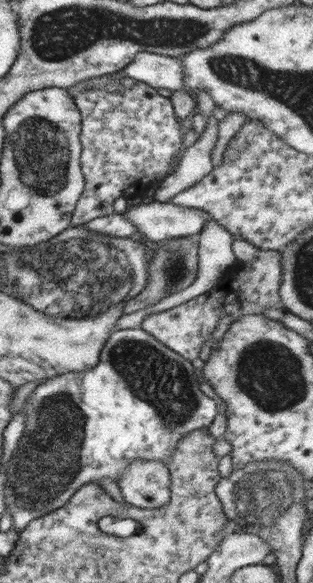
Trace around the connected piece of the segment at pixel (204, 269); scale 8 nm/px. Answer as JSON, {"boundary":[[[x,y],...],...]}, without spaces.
{"boundary":[[[208,216],[207,223],[205,227],[199,232],[200,240],[198,243],[198,274],[194,279],[194,282],[185,288],[184,291],[177,292],[176,294],[170,295],[165,299],[162,299],[156,304],[147,306],[142,310],[137,310],[136,312],[130,313],[128,316],[123,314],[116,322],[116,328],[120,329],[131,329],[139,326],[146,316],[152,314],[153,312],[162,312],[163,310],[168,310],[169,308],[174,308],[175,306],[180,306],[181,304],[187,303],[188,300],[196,298],[204,294],[206,291],[210,290],[216,285],[219,278],[233,265],[237,262],[235,254],[233,253],[233,248],[231,247],[233,241],[233,234],[229,230],[226,230],[223,226],[220,226],[218,221],[215,221],[211,216]]]}

